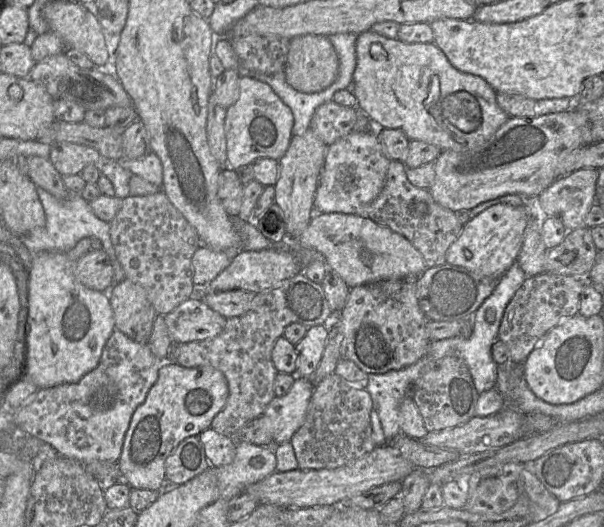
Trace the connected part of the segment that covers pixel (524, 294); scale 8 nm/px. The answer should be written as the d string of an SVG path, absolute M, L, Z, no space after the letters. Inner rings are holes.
M550 273L525 280L507 306L498 331L498 341L506 345L512 364L523 364L541 339L563 320L579 314L581 293L587 278Z

